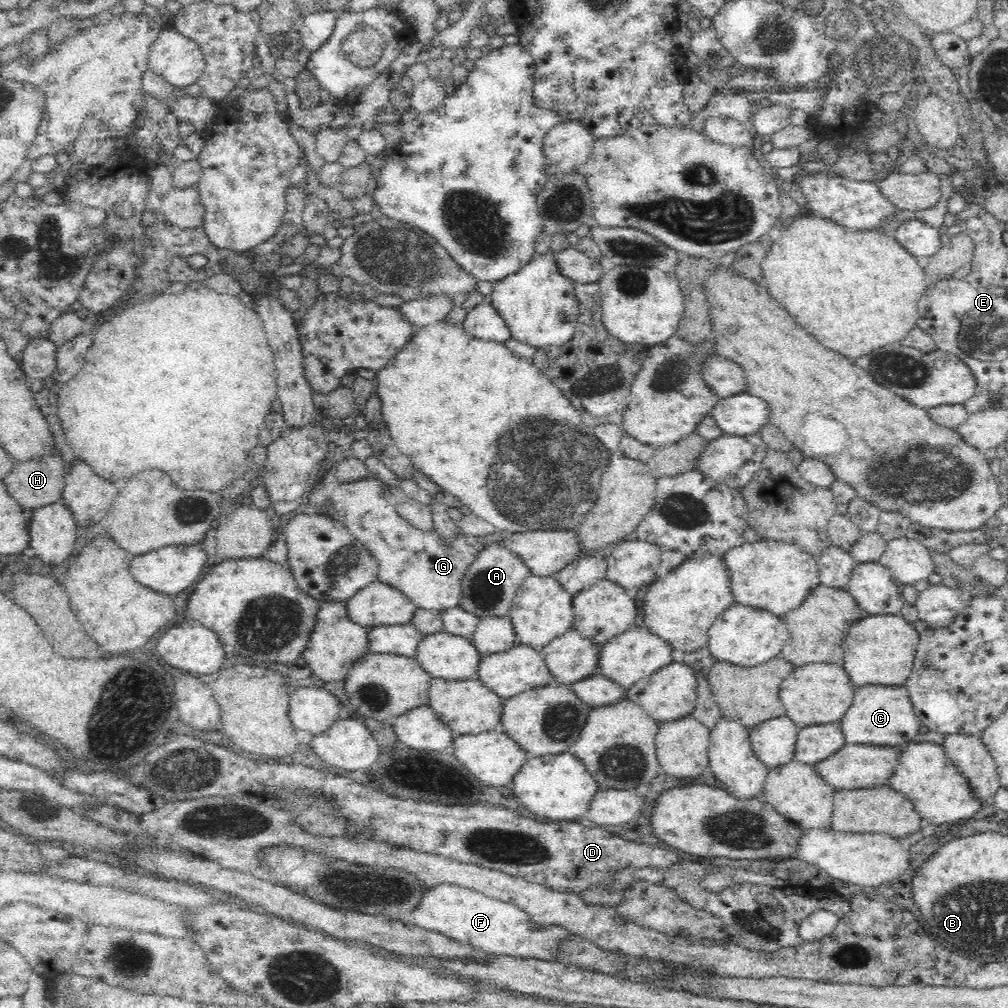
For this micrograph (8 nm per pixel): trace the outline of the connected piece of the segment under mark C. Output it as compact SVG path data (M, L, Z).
M875 684L862 686L856 690L854 706L848 709L848 712L842 716L840 727L844 731L846 742L854 744L875 744L875 745L901 745L910 743L912 738L923 730L921 720L914 712L914 707L905 685L883 685Z

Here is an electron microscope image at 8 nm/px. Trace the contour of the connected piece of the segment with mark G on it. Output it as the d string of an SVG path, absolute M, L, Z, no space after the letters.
M381 480L340 484L327 499L331 504L326 507L324 514L340 520L354 533L356 538L368 546L373 556L380 561L379 580L392 585L392 587L404 592L406 596L417 606L430 610L445 611L446 609L460 607L464 589L464 574L467 568L471 568L480 552L488 546L486 538L482 536L467 537L458 532L456 540L448 542L435 529L422 530L410 525L398 515L398 512L389 504L384 497Z

